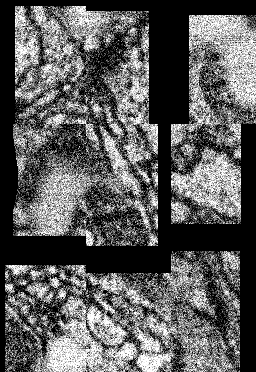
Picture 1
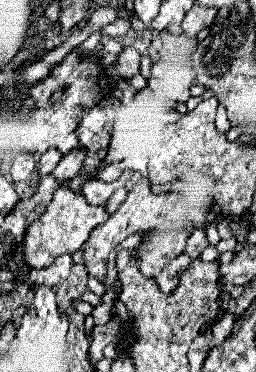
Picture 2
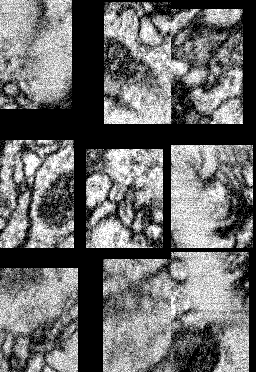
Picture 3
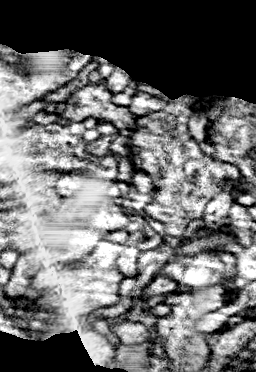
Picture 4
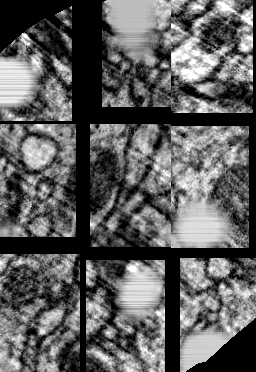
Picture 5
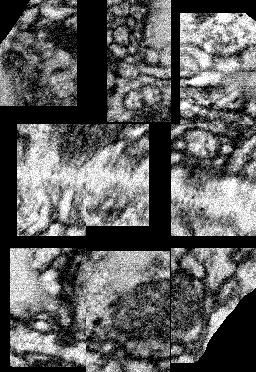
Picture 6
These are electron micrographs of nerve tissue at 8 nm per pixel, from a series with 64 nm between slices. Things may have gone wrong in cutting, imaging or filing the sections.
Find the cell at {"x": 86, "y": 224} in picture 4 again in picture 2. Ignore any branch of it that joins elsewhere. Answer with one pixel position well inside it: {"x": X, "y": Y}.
{"x": 139, "y": 210}

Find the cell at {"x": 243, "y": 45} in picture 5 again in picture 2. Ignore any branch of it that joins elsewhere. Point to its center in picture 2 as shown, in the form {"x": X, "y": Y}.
{"x": 199, "y": 18}

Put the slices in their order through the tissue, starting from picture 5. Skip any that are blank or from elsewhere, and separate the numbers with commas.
5, 6, 1, 3, 2, 4

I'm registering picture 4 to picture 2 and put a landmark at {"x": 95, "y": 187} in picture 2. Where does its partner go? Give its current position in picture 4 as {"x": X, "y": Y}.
{"x": 131, "y": 264}

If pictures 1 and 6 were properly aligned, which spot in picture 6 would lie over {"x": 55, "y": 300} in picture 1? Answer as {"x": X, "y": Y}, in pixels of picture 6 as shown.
{"x": 136, "y": 36}

